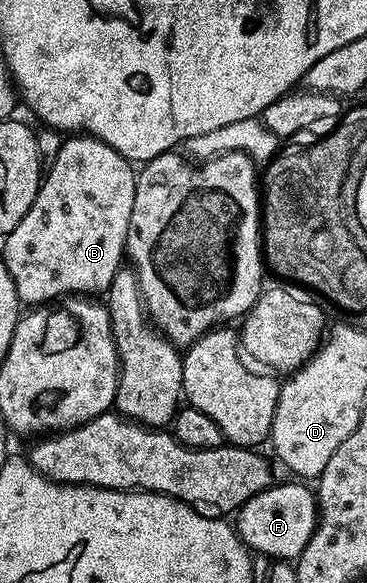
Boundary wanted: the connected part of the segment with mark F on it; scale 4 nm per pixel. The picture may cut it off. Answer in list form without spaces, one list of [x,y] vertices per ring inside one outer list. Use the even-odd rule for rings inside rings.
[[[291,481],[275,483],[241,505],[235,515],[235,528],[252,552],[272,560],[295,561],[317,529],[318,520],[316,492],[310,486]]]

